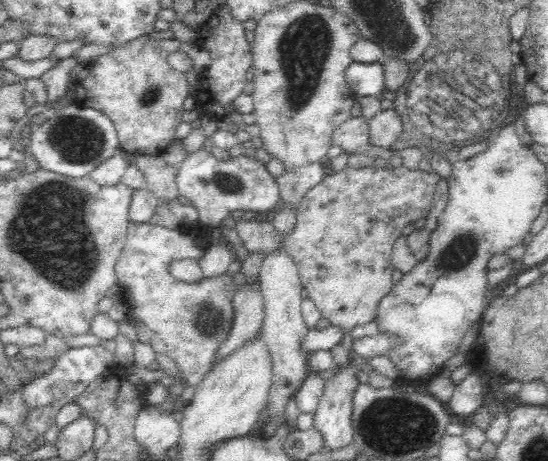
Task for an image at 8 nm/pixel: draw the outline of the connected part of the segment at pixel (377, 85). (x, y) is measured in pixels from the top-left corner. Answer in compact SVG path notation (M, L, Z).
M383 61L375 63L351 62L344 71L346 82L350 89L357 95L380 96L384 89Z

